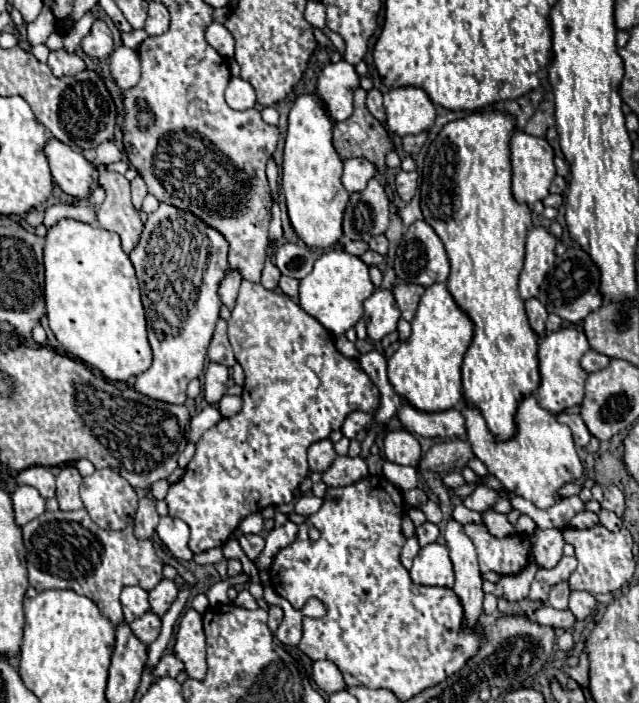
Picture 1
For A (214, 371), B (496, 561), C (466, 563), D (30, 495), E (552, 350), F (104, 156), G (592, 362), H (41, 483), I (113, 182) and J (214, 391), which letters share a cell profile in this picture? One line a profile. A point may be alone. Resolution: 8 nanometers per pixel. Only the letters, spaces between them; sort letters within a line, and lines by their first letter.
A J
B
C
D
E
F
G
H
I

